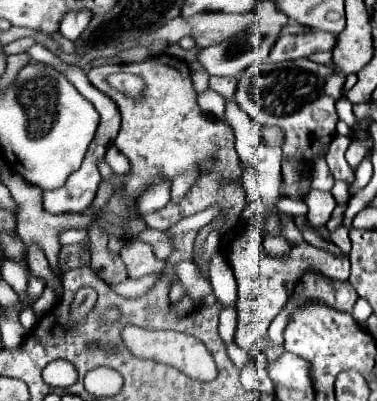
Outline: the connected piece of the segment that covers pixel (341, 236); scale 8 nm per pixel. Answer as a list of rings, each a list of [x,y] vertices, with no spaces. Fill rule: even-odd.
[[[338,226],[334,232],[330,232],[330,240],[332,240],[332,244],[338,246],[344,254],[348,254],[350,248],[352,248],[350,238],[348,238],[348,232],[350,232],[350,230],[348,230],[346,226]]]

